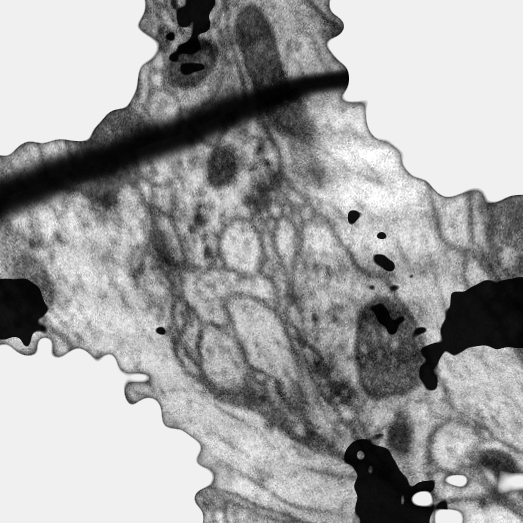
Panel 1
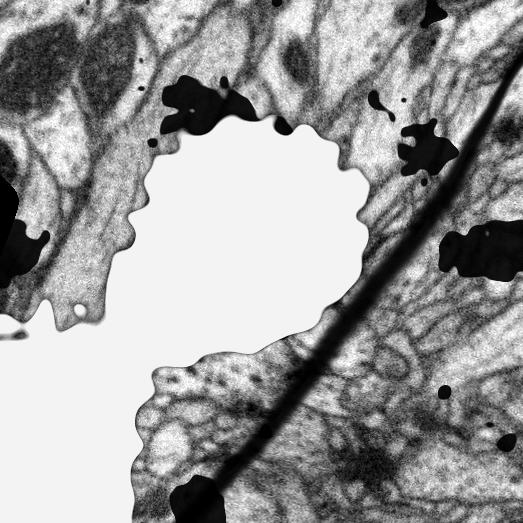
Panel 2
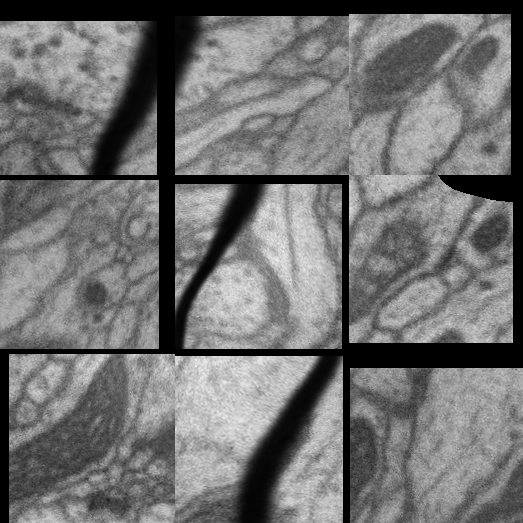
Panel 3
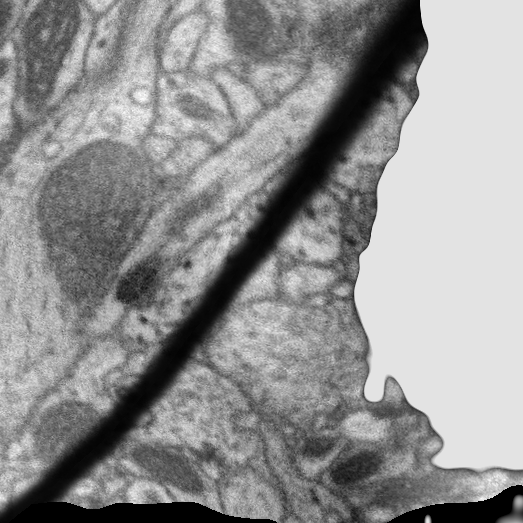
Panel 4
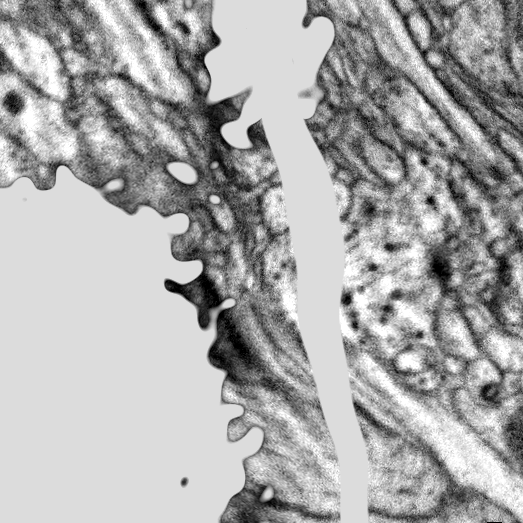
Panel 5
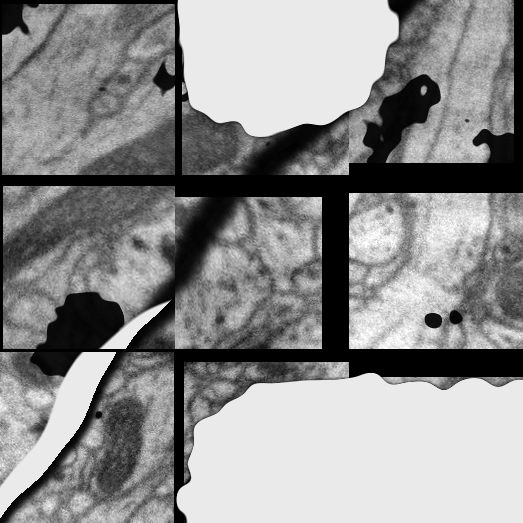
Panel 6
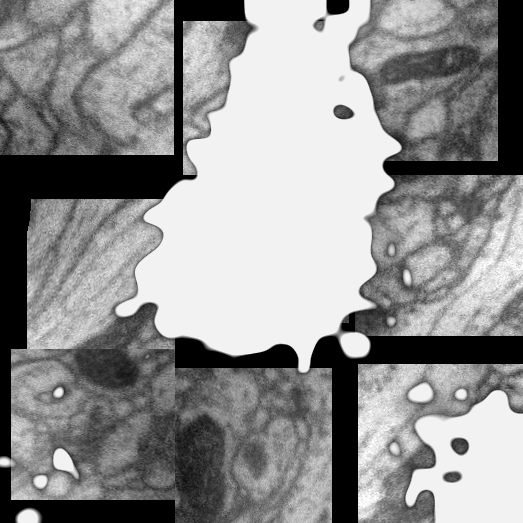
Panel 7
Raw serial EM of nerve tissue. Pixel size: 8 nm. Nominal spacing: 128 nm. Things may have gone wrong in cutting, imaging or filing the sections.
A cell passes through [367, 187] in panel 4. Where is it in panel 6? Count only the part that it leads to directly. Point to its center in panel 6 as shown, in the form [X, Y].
[375, 236]

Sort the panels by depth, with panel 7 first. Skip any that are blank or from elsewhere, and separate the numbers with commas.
7, 1, 6, 3, 5, 2, 4

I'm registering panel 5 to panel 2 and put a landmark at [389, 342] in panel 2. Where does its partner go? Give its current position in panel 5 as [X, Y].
[368, 93]

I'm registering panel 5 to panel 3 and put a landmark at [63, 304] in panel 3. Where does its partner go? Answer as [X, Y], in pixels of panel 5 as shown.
[494, 427]

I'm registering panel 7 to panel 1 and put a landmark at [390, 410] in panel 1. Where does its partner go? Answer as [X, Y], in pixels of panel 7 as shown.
[400, 81]

